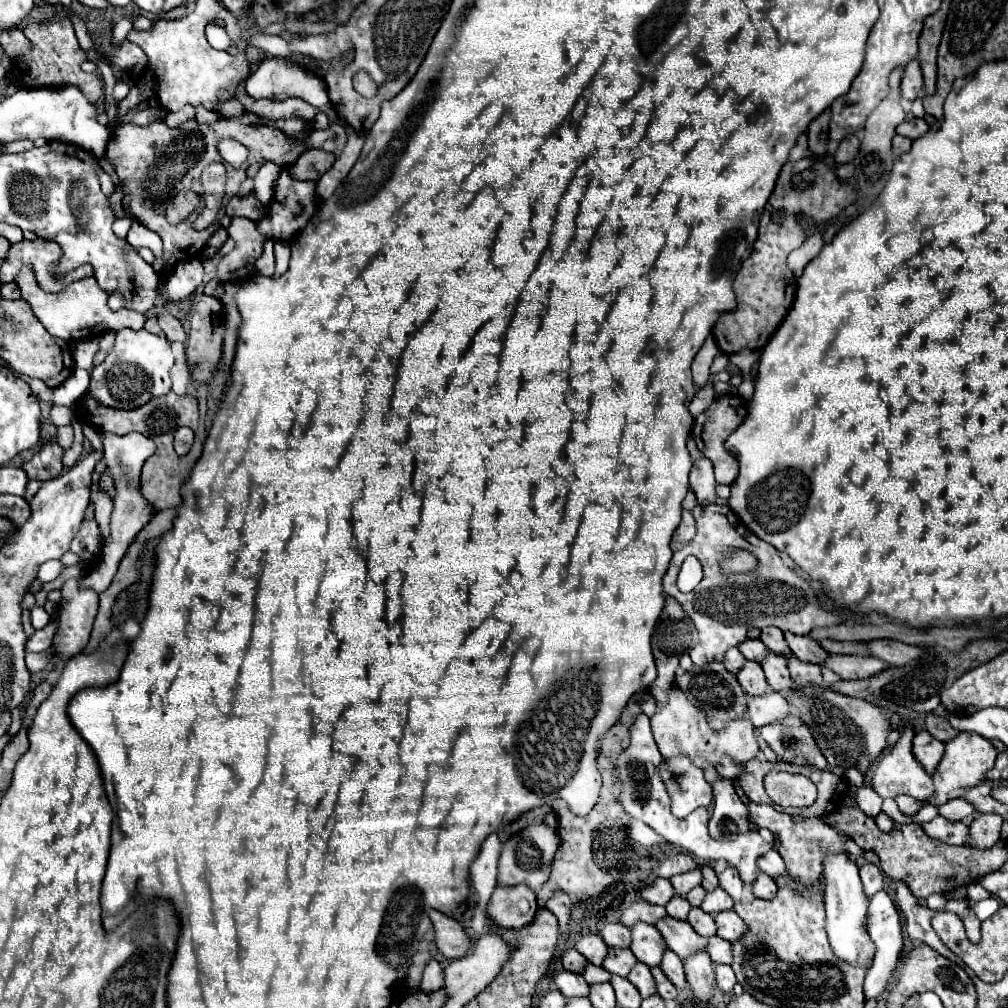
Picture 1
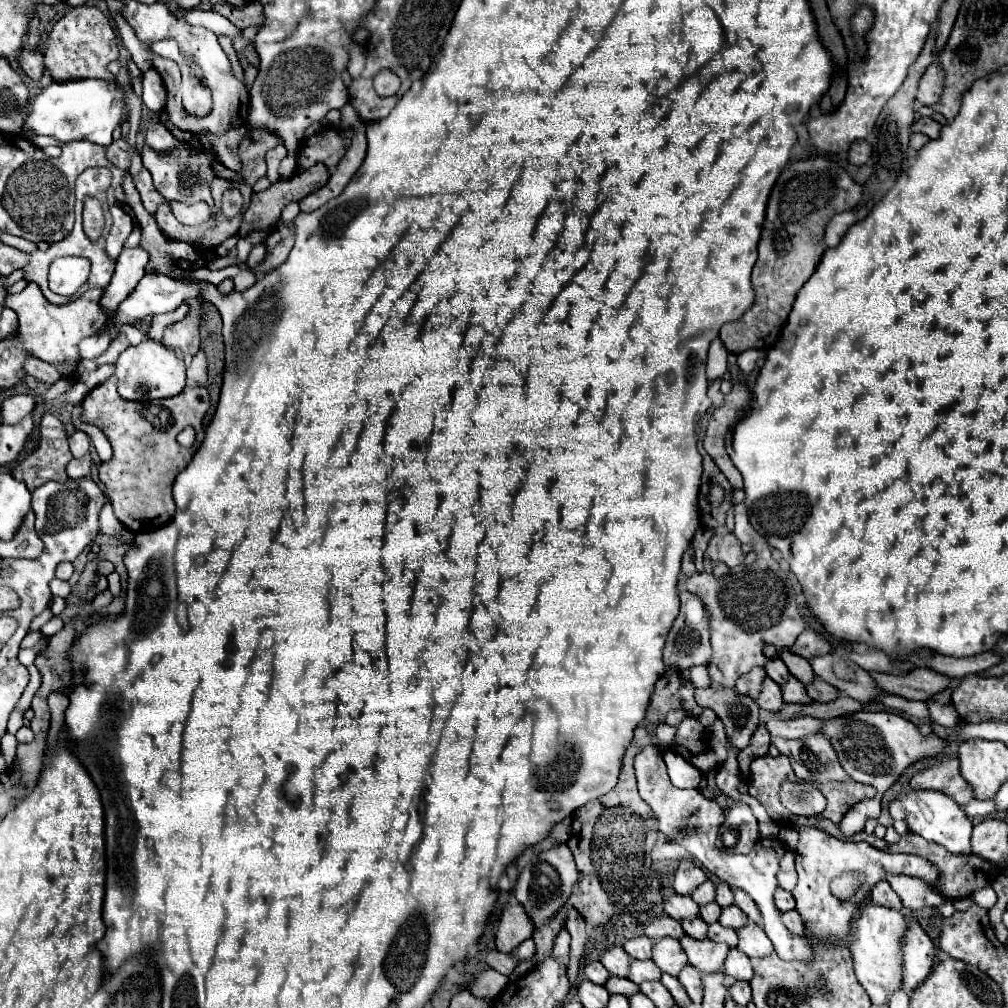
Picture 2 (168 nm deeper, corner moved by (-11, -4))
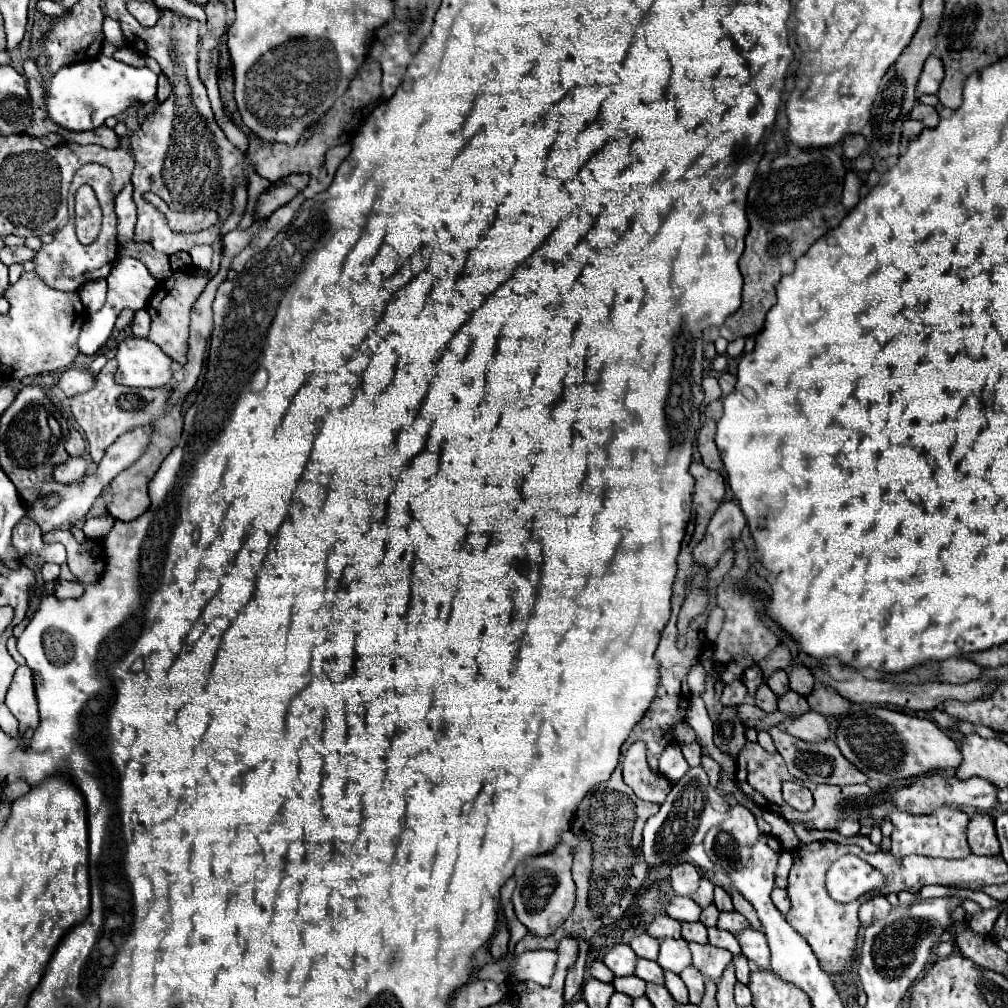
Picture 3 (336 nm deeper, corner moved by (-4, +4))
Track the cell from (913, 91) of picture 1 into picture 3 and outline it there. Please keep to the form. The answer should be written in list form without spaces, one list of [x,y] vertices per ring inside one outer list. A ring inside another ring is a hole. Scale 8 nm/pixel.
[[[930,56],[924,64],[924,70],[922,70],[922,76],[918,80],[918,92],[920,94],[936,94],[938,88],[940,88],[940,82],[944,78],[944,68],[942,68],[942,62],[938,56]]]

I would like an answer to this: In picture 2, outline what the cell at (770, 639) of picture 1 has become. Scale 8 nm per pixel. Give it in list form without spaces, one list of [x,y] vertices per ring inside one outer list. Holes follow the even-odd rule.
[[[781,650],[781,656],[779,658],[789,666],[791,676],[795,676],[805,686],[815,680],[815,672],[811,670],[811,664],[805,658],[799,658],[797,654],[791,654],[789,650]]]

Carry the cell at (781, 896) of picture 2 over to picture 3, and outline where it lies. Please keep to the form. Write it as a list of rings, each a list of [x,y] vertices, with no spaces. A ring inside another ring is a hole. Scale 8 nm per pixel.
[[[774,888],[774,890],[772,890],[772,900],[774,900],[774,906],[776,906],[782,914],[788,912],[788,908],[790,908],[790,900],[788,900],[786,890],[782,890],[782,888]]]

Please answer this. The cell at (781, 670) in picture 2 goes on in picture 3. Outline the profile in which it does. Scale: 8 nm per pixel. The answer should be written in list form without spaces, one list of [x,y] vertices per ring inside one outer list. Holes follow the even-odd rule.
[[[774,670],[774,672],[768,676],[766,684],[770,686],[770,690],[772,690],[776,696],[782,696],[782,694],[788,690],[788,676],[786,676],[784,670]]]

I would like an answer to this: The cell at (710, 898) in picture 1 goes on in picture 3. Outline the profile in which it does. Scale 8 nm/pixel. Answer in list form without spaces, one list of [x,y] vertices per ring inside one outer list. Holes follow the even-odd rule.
[[[732,910],[732,912],[720,912],[718,926],[720,926],[722,930],[730,930],[732,934],[736,934],[736,932],[740,932],[744,926],[750,926],[750,924],[748,924],[748,920],[746,920],[742,914],[738,914],[736,910]]]

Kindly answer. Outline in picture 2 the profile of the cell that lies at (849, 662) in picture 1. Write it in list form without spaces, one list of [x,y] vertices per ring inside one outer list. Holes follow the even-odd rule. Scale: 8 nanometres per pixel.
[[[927,666],[915,668],[907,676],[873,674],[873,678],[889,694],[897,694],[897,696],[903,696],[907,700],[923,700],[923,702],[927,702],[935,694],[947,690],[951,684],[951,678],[931,670]]]

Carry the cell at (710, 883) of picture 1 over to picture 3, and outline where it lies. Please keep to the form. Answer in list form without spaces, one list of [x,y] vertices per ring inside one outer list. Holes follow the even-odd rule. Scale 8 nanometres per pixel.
[[[716,886],[716,890],[714,890],[714,904],[716,904],[716,908],[718,908],[718,910],[726,910],[726,912],[734,910],[734,908],[732,908],[732,900],[730,900],[730,896],[728,896],[728,892],[726,892],[724,888],[720,888],[720,886]]]

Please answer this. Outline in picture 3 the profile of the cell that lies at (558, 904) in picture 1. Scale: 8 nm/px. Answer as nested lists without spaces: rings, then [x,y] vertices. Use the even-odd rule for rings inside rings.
[[[576,938],[580,944],[580,956],[578,960],[570,966],[568,976],[566,976],[566,986],[564,986],[564,1000],[570,1002],[574,998],[574,994],[580,990],[582,982],[584,982],[584,962],[586,962],[586,954],[588,954],[588,942],[582,938]]]

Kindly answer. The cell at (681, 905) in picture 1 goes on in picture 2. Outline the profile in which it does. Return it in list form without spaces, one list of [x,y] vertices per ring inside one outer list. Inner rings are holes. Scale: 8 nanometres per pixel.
[[[693,918],[693,920],[683,920],[683,930],[687,936],[695,938],[695,940],[705,940],[707,938],[707,924],[703,922],[703,918]]]

